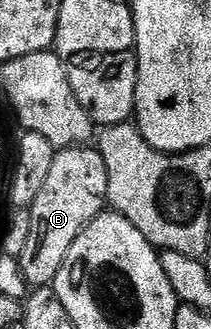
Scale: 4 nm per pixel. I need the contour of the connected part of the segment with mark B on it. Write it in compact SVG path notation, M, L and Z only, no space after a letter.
M74 145L56 152L46 183L28 210L30 235L18 258L20 270L29 287L33 290L46 289L55 282L58 271L62 271L62 263L66 263L66 255L74 239L82 235L84 228L97 215L105 212L107 200L106 159L102 159L99 148Z

